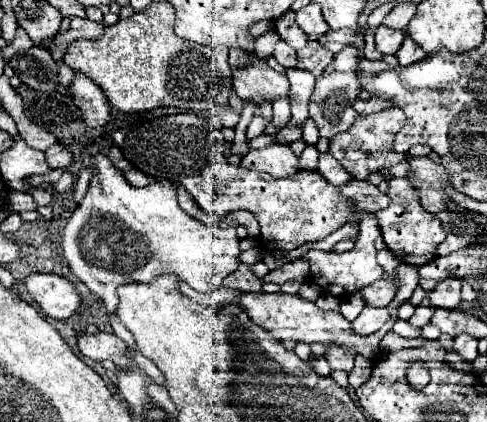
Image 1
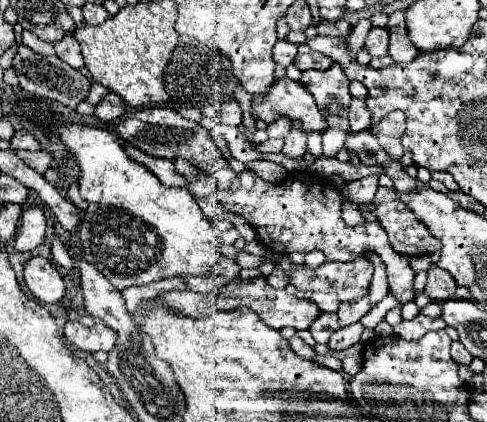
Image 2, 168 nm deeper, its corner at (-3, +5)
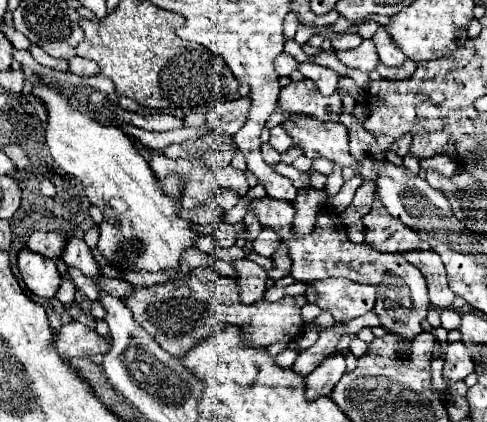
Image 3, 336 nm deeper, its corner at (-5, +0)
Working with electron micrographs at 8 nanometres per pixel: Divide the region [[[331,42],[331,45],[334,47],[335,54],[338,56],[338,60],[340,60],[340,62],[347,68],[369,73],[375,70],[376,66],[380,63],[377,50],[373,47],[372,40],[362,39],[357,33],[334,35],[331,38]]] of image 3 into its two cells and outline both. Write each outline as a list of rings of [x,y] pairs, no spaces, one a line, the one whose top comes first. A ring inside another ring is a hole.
[[[345,33],[334,35],[331,38],[332,46],[335,51],[345,51],[358,48],[362,44],[363,39],[357,33]]]
[[[363,39],[358,48],[335,51],[335,54],[345,67],[361,70],[362,72],[372,72],[380,63],[377,50],[373,47],[371,39]]]

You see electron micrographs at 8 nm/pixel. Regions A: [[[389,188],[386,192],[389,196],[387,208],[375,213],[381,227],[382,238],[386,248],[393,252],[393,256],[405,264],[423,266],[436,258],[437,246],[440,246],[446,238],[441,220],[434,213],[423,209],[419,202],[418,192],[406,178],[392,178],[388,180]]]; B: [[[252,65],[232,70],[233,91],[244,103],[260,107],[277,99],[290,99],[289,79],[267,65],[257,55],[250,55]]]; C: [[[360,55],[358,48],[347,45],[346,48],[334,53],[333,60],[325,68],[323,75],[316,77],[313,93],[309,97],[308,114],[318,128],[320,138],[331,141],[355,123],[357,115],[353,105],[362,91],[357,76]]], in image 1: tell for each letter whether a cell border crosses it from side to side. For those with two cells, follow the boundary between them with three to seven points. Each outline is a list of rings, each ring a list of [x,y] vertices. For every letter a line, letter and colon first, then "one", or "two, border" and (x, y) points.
A: one
B: one
C: one

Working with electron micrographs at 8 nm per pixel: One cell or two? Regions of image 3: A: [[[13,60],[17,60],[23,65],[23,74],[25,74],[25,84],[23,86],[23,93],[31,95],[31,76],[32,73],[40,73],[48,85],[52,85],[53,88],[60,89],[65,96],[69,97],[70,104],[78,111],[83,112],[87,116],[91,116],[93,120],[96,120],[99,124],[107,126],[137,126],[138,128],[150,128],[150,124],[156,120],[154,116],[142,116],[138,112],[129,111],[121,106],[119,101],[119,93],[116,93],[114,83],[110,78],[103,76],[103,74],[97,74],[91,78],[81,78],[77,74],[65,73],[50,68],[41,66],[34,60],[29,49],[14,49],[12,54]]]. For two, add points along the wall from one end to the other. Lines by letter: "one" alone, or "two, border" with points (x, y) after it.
A: one

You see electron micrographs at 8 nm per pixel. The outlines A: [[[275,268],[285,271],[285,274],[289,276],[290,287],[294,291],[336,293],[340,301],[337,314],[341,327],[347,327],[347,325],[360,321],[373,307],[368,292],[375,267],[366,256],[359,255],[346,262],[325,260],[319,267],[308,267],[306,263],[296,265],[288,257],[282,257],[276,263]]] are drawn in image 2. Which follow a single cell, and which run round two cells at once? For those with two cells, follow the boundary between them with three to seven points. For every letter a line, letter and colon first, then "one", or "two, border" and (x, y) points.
A: two, border (367, 293), (357, 299), (340, 302)

